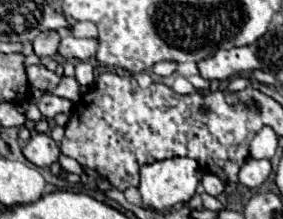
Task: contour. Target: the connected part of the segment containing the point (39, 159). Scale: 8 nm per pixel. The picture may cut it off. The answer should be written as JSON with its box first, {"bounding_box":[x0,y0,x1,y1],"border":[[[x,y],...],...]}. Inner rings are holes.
{"bounding_box":[22,133,60,167],"border":[[[34,133],[30,141],[22,147],[22,155],[36,167],[50,167],[54,161],[58,161],[60,149],[50,135]]]}

